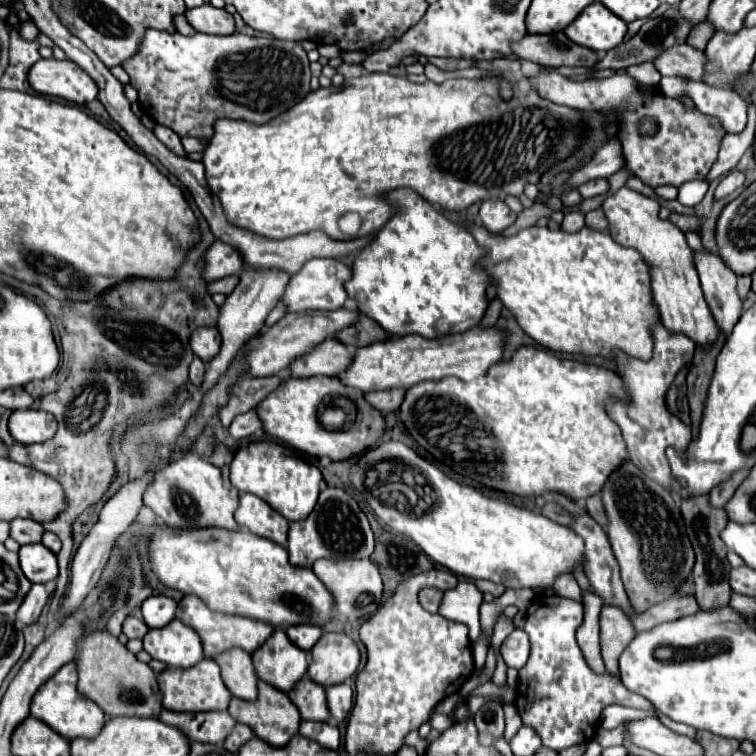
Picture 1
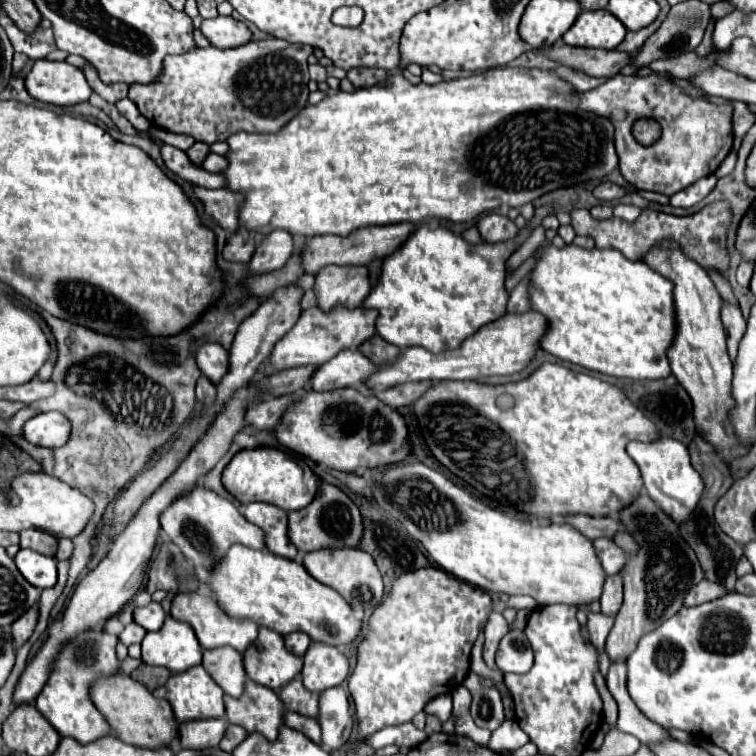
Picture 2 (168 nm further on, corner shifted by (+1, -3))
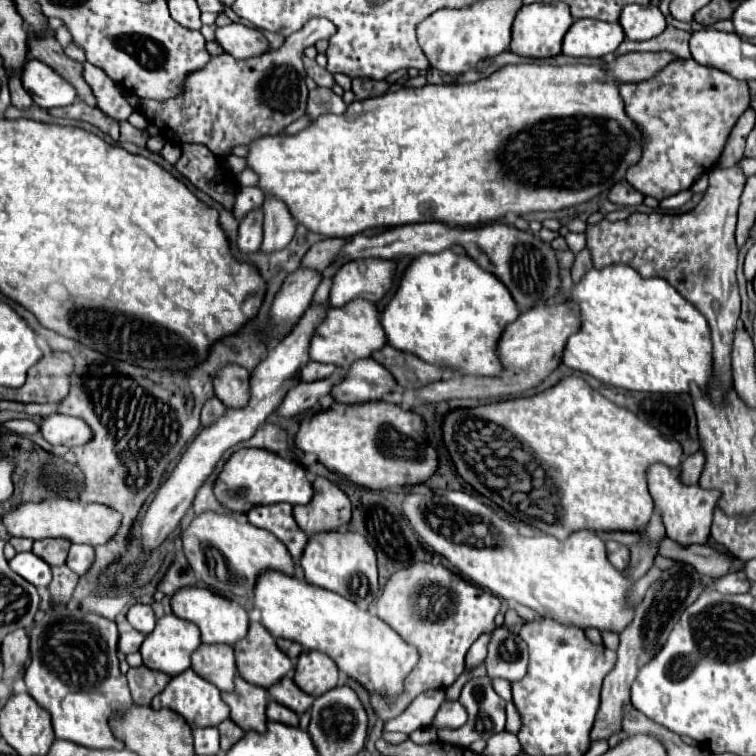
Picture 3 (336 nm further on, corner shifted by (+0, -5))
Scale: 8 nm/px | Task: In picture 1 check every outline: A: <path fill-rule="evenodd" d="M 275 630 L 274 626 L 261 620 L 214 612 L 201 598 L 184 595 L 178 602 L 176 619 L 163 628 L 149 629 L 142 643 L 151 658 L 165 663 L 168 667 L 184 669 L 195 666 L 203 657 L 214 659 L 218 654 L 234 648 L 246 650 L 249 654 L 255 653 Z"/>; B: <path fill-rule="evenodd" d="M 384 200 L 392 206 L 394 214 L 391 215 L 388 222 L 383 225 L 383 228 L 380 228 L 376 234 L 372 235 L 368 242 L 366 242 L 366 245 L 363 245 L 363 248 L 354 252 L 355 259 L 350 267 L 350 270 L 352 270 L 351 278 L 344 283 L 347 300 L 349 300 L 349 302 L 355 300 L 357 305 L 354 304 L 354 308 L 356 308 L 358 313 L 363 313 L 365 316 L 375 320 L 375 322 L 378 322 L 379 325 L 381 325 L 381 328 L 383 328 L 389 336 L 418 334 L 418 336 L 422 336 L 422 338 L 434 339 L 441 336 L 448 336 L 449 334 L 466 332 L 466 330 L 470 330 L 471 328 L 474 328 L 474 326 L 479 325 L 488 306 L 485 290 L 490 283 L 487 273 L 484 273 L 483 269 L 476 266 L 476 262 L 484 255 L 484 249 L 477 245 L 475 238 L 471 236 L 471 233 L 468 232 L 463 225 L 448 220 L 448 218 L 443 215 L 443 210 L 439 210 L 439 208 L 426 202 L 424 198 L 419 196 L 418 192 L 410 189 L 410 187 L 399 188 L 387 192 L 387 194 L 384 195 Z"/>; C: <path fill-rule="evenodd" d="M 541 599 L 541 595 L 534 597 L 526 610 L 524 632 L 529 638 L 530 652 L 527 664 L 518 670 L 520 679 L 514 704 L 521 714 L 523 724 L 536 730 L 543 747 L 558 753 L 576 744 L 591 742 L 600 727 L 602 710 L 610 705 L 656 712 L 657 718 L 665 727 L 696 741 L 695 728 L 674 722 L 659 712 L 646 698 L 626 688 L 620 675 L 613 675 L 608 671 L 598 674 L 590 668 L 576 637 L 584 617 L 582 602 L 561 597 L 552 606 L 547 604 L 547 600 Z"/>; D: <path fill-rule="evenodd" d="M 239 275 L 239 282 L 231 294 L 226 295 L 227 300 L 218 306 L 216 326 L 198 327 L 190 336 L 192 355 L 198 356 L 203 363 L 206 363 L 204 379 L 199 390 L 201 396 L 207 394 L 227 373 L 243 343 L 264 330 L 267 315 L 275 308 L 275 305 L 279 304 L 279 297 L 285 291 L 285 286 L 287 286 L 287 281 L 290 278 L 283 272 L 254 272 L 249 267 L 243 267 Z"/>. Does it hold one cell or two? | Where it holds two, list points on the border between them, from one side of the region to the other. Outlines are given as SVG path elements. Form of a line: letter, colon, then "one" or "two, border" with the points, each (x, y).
A: two, border (176, 619), (180, 619), (198, 634), (204, 656)
B: one
C: one
D: two, border (216, 326), (220, 334), (220, 345), (216, 354), (205, 362)

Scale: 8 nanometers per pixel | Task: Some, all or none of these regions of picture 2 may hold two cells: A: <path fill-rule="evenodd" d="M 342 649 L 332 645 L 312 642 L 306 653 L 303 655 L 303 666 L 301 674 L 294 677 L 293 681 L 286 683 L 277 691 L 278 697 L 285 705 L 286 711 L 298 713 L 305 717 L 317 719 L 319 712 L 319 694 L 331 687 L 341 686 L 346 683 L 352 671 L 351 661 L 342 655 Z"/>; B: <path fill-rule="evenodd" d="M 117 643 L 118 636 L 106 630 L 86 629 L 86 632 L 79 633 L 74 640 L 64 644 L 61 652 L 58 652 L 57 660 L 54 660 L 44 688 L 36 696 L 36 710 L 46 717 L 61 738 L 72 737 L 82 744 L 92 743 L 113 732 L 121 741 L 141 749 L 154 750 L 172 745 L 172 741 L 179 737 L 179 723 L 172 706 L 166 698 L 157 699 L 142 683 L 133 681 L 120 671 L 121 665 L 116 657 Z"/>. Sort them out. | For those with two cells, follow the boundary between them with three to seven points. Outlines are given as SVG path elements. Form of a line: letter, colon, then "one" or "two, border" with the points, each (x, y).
A: two, border (300, 675), (302, 684), (306, 688), (319, 693)
B: two, border (119, 671), (101, 677), (90, 688), (91, 700), (109, 725), (111, 731)

